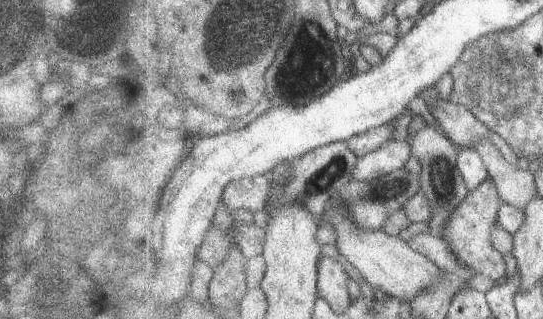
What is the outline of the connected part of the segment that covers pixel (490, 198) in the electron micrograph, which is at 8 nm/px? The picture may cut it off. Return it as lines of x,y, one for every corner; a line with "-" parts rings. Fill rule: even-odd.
491,177
480,185
475,191
471,191
467,199
453,211
443,235
451,243
451,247
463,265
471,267
477,274
483,274
493,281
500,283
507,275
507,261
505,255
493,245
493,227
497,227
499,213
505,201
501,201
501,195
495,179

